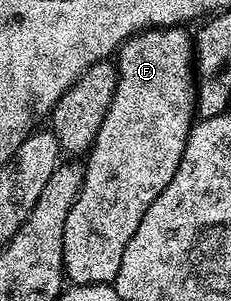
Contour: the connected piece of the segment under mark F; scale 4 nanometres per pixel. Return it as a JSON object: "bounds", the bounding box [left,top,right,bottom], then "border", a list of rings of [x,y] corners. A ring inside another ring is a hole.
{"bounds":[62,27,196,285],"border":[[[185,27],[177,28],[148,28],[145,32],[138,32],[131,40],[126,40],[116,53],[116,67],[118,70],[118,85],[116,94],[112,94],[112,102],[108,106],[108,114],[104,114],[104,122],[100,122],[100,134],[96,134],[94,145],[90,147],[84,160],[82,185],[76,202],[72,202],[72,210],[68,210],[68,218],[64,222],[64,246],[62,247],[62,267],[64,276],[71,285],[75,284],[108,284],[114,281],[120,270],[120,258],[124,258],[124,246],[136,234],[136,226],[148,214],[148,206],[160,198],[160,190],[172,182],[172,174],[176,174],[176,166],[180,166],[180,158],[184,154],[186,140],[190,136],[190,129],[196,120],[196,44],[186,33]]]}

